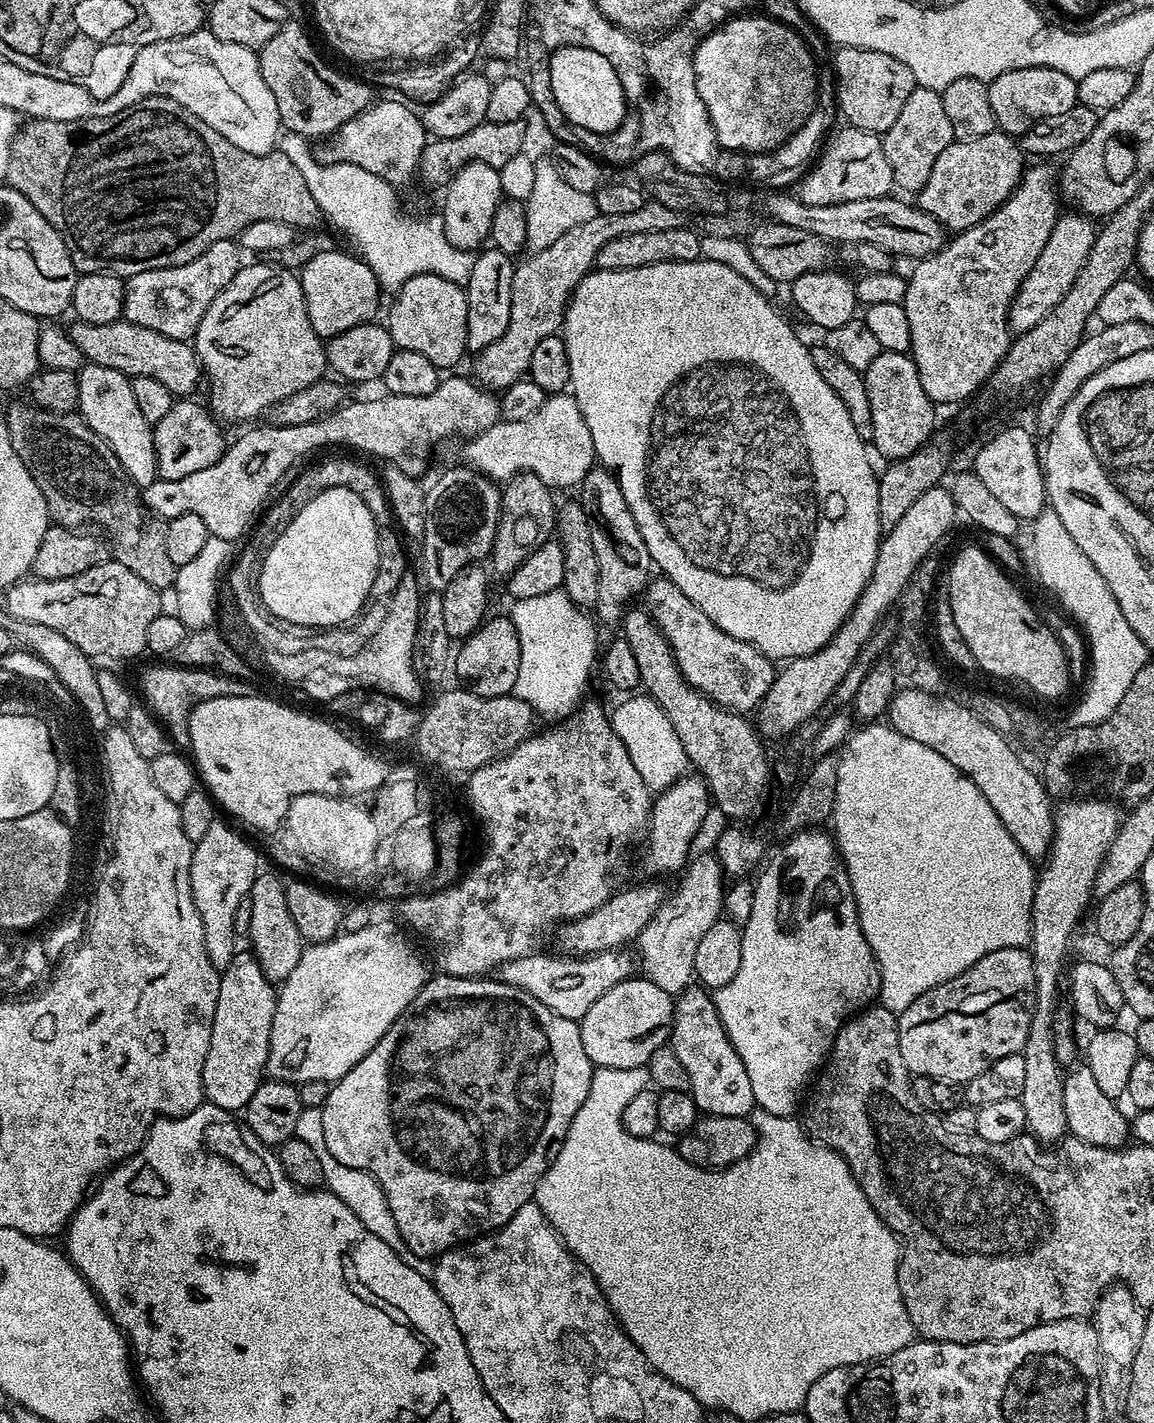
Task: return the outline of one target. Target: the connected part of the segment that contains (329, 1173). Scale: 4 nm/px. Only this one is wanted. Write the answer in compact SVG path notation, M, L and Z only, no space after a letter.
M319 1108L304 1109L298 1118L295 1139L306 1142L306 1146L310 1146L310 1150L314 1150L314 1154L318 1154L318 1162L322 1162L327 1191L342 1198L342 1202L346 1202L346 1206L350 1206L354 1218L358 1218L358 1222L362 1222L362 1226L366 1226L366 1230L370 1230L370 1234L382 1238L382 1242L386 1242L386 1246L390 1246L390 1250L400 1253L402 1262L406 1262L406 1266L410 1266L410 1270L418 1270L418 1274L432 1277L436 1269L435 1263L429 1257L419 1256L408 1251L406 1242L394 1222L394 1214L390 1214L386 1194L377 1180L366 1170L358 1170L354 1166L342 1166L342 1162L338 1162L338 1158L334 1158L334 1154L330 1154L330 1150L326 1150L326 1142L322 1138L322 1118Z

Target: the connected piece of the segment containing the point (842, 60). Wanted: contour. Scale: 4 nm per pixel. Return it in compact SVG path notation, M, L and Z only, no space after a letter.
M865 48L835 49L836 57L832 60L832 68L836 71L836 100L840 103L840 112L853 128L861 128L867 132L882 134L894 126L902 106L906 106L906 98L918 86L914 74L898 58L890 58L890 54L878 54L878 50Z

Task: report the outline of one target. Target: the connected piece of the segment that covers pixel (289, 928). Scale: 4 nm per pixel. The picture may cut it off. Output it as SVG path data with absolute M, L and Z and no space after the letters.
M268 870L261 871L254 878L254 886L248 892L250 898L250 930L246 940L250 942L250 951L262 966L266 978L273 982L282 982L298 966L306 947L290 918L290 906L286 906L285 881L279 880Z

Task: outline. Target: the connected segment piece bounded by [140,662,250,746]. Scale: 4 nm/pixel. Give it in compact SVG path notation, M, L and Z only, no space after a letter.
M160 662L157 668L148 668L140 680L140 688L144 691L143 703L147 705L153 716L160 721L165 732L173 741L182 746L188 744L188 727L190 714L202 702L210 698L223 696L247 696L249 685L236 676L226 676L211 672L209 668L185 668L172 662Z

